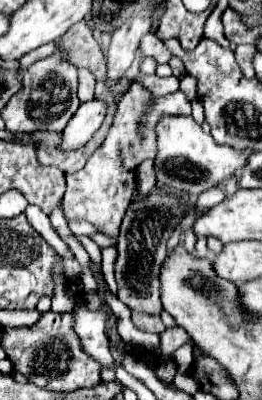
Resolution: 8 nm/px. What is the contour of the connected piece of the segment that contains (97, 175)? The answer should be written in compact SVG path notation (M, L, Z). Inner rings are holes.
M132 81L130 89L118 103L114 125L102 143L102 147L88 159L84 169L66 175L66 193L62 197L62 209L67 221L84 219L96 225L106 235L118 235L122 217L128 209L130 197L136 191L134 169L140 161L156 156L154 123L162 115L190 115L190 101L182 91L168 95L154 95L142 83ZM138 123L142 123L142 135L138 135Z

